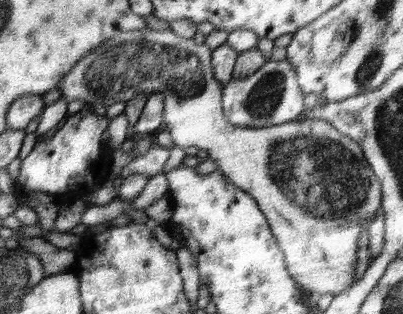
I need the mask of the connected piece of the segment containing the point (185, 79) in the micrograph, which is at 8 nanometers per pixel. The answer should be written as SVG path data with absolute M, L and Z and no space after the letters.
M145 28L145 30L119 30L113 38L107 38L99 48L91 50L89 54L85 54L78 64L71 68L71 72L55 86L61 90L61 96L69 102L73 100L83 100L94 108L106 109L117 102L127 102L135 95L150 94L161 92L164 96L163 110L163 129L169 130L171 138L175 145L183 147L196 147L197 150L203 149L208 153L208 158L215 161L217 170L221 171L227 180L233 183L241 190L245 190L257 202L259 209L268 221L271 233L277 239L278 248L283 252L288 273L298 282L298 284L313 295L320 296L324 294L337 295L343 290L347 290L356 280L356 263L357 252L359 251L359 239L363 237L364 231L374 222L375 213L381 207L382 191L379 181L376 179L371 165L367 162L361 147L358 142L352 138L345 136L345 133L340 133L330 122L324 120L305 119L303 121L286 120L283 124L275 126L266 126L263 128L251 128L235 126L229 123L223 115L222 111L222 87L214 77L214 70L211 64L212 50L210 47L202 44L197 44L193 39L185 39L172 31L172 29L153 30Z

